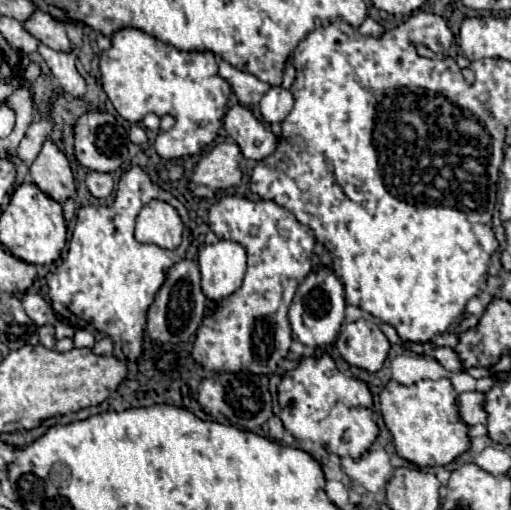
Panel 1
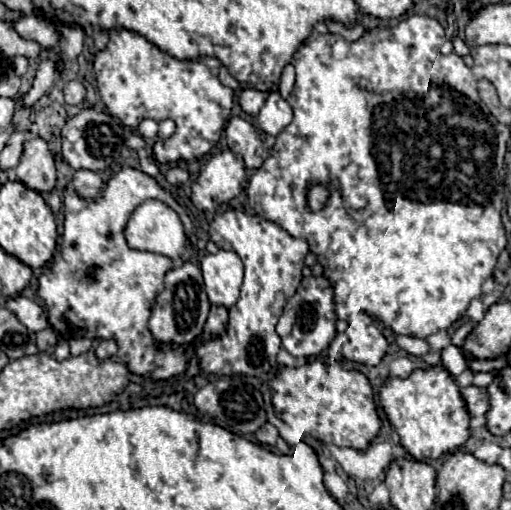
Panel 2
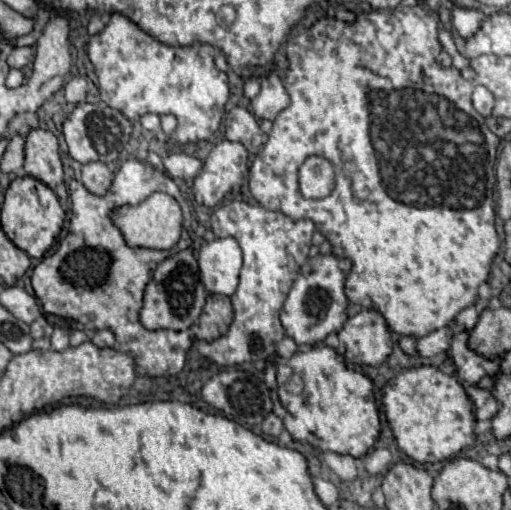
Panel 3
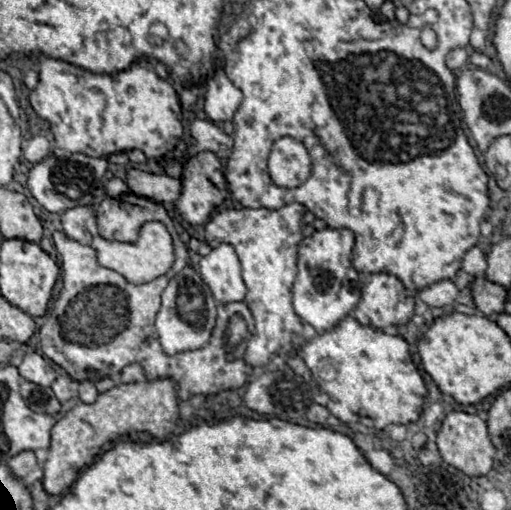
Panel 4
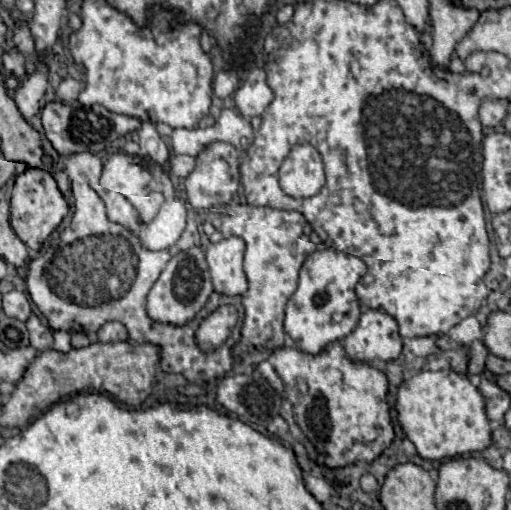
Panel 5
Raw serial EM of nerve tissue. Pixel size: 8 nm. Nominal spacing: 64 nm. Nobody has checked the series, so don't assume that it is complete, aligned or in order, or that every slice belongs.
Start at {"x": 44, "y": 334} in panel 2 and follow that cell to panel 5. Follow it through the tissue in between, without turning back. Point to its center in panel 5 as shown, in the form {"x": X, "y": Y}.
{"x": 42, "y": 336}

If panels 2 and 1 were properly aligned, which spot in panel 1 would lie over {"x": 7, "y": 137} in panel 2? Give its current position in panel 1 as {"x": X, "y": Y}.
{"x": 16, "y": 135}

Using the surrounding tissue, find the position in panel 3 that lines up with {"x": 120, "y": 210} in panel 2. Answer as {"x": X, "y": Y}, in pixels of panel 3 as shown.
{"x": 126, "y": 206}

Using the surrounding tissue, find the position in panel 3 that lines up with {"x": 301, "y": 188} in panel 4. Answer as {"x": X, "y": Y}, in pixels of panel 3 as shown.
{"x": 318, "y": 204}

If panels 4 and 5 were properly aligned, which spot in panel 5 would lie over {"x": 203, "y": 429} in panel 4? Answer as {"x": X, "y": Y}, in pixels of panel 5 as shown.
{"x": 165, "y": 409}

